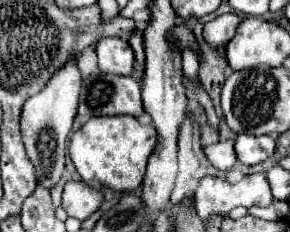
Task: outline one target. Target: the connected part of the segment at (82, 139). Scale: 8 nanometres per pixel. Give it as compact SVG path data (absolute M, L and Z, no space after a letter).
M116 115L116 116L96 116L94 119L88 119L70 139L70 157L72 163L76 167L76 171L80 173L80 177L86 183L100 183L106 185L112 191L118 193L132 193L142 185L144 179L144 171L148 165L148 159L154 151L156 145L156 129L152 125L142 125L138 119L134 119L130 115Z

